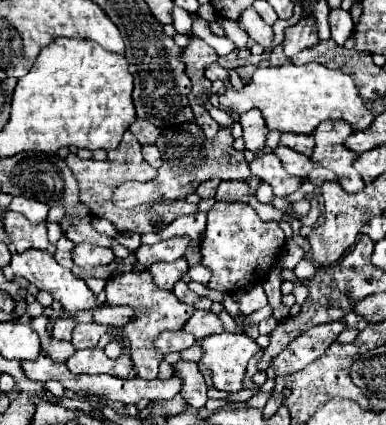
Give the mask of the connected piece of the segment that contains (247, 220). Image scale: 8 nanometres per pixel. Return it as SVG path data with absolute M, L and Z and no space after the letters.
M216 201L208 211L208 225L200 245L202 265L212 271L208 287L222 293L232 293L242 287L262 283L270 267L280 259L284 243L286 237L280 225L276 221L262 221L248 203Z

